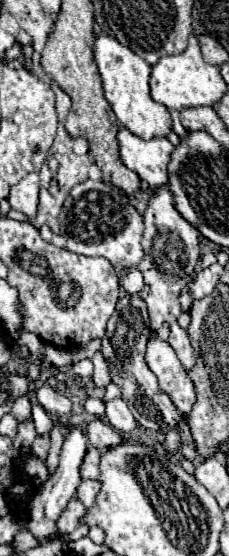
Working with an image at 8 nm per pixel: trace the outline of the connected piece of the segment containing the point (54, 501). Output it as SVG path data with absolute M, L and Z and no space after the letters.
M70 426L70 436L64 440L64 446L62 446L62 454L60 454L60 464L56 468L56 472L40 486L34 490L30 502L28 502L28 514L26 514L26 530L36 538L36 540L50 540L52 536L58 534L58 528L56 528L56 522L60 518L60 514L64 512L66 504L70 502L70 498L74 496L78 484L80 484L80 460L84 458L84 452L86 452L86 446L88 446L88 438L84 436L84 430L82 428L74 428Z

